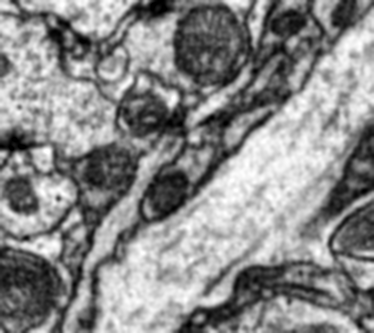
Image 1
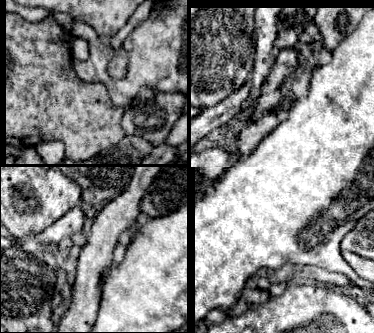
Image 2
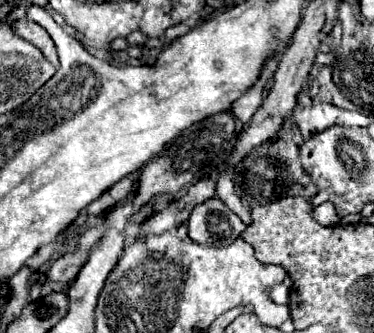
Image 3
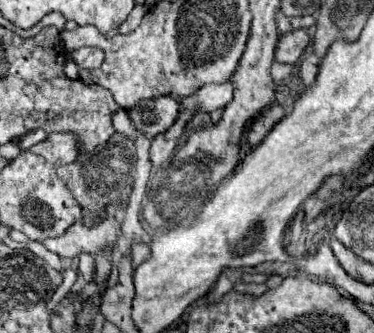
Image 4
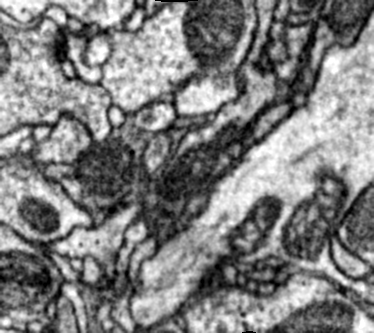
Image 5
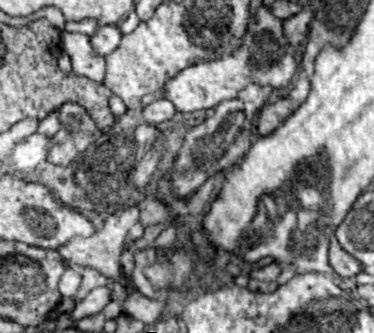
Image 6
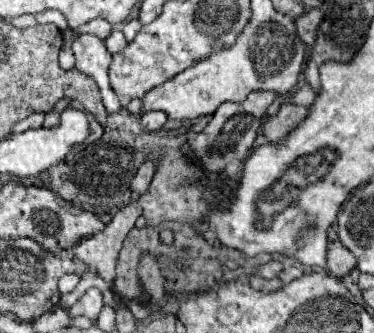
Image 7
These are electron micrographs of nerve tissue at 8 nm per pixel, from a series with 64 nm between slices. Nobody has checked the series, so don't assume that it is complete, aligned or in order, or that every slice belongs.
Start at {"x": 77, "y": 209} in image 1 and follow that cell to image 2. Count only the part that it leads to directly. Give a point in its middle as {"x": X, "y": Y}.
{"x": 73, "y": 221}

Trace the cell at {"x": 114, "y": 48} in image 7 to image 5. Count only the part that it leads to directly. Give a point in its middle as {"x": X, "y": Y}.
{"x": 98, "y": 50}

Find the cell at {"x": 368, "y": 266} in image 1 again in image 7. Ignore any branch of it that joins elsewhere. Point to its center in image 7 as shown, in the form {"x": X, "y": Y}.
{"x": 340, "y": 262}

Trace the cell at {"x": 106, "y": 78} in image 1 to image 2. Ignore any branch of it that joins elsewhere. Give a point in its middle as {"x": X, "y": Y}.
{"x": 118, "y": 68}

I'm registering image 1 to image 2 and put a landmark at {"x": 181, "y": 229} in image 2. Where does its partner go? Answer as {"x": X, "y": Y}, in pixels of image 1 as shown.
{"x": 181, "y": 232}

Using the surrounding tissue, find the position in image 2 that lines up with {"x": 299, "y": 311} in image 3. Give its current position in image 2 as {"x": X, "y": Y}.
{"x": 57, "y": 35}

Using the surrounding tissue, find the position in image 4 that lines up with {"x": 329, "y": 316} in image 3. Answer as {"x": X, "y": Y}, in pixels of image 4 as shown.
{"x": 21, "y": 41}

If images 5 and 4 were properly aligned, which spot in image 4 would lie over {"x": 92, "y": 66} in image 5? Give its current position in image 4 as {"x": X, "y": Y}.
{"x": 92, "y": 68}

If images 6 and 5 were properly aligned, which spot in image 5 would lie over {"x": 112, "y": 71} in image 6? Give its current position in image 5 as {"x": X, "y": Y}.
{"x": 112, "y": 74}

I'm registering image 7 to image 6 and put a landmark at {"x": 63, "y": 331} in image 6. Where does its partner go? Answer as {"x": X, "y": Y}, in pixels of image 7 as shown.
{"x": 61, "y": 329}

